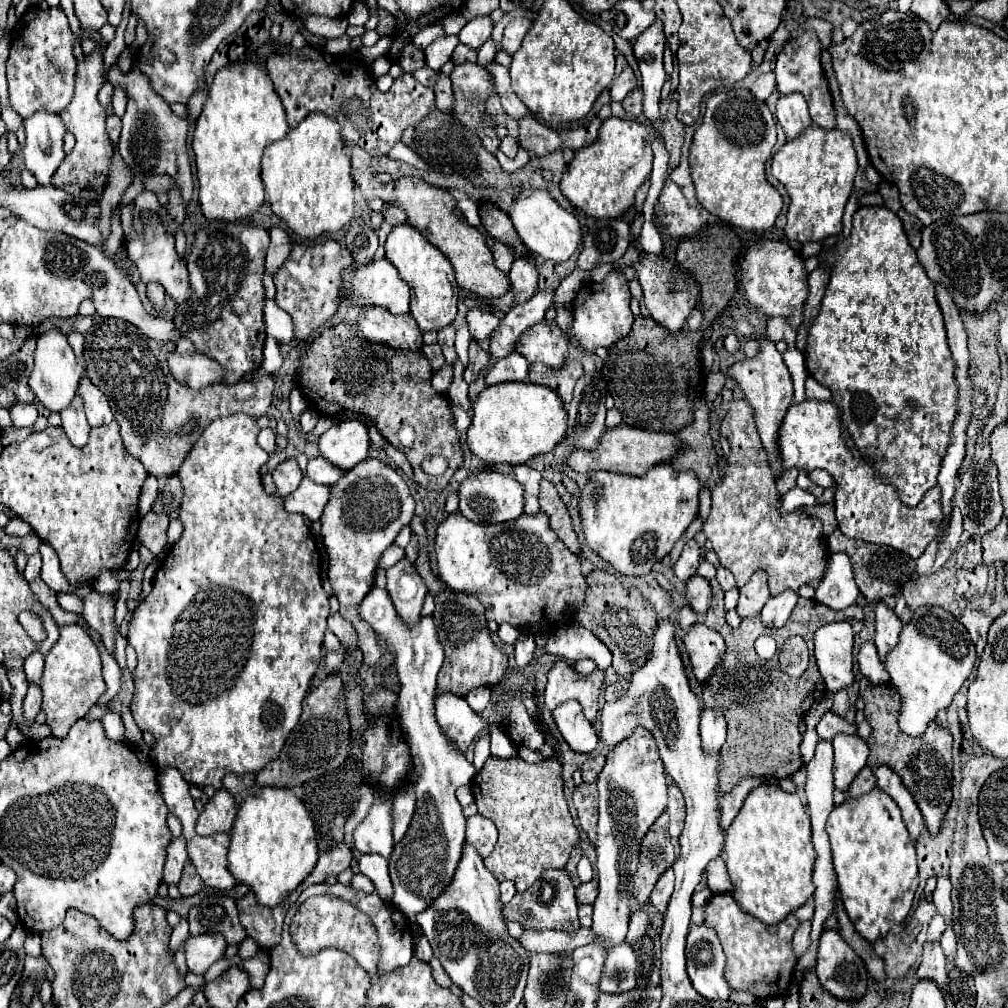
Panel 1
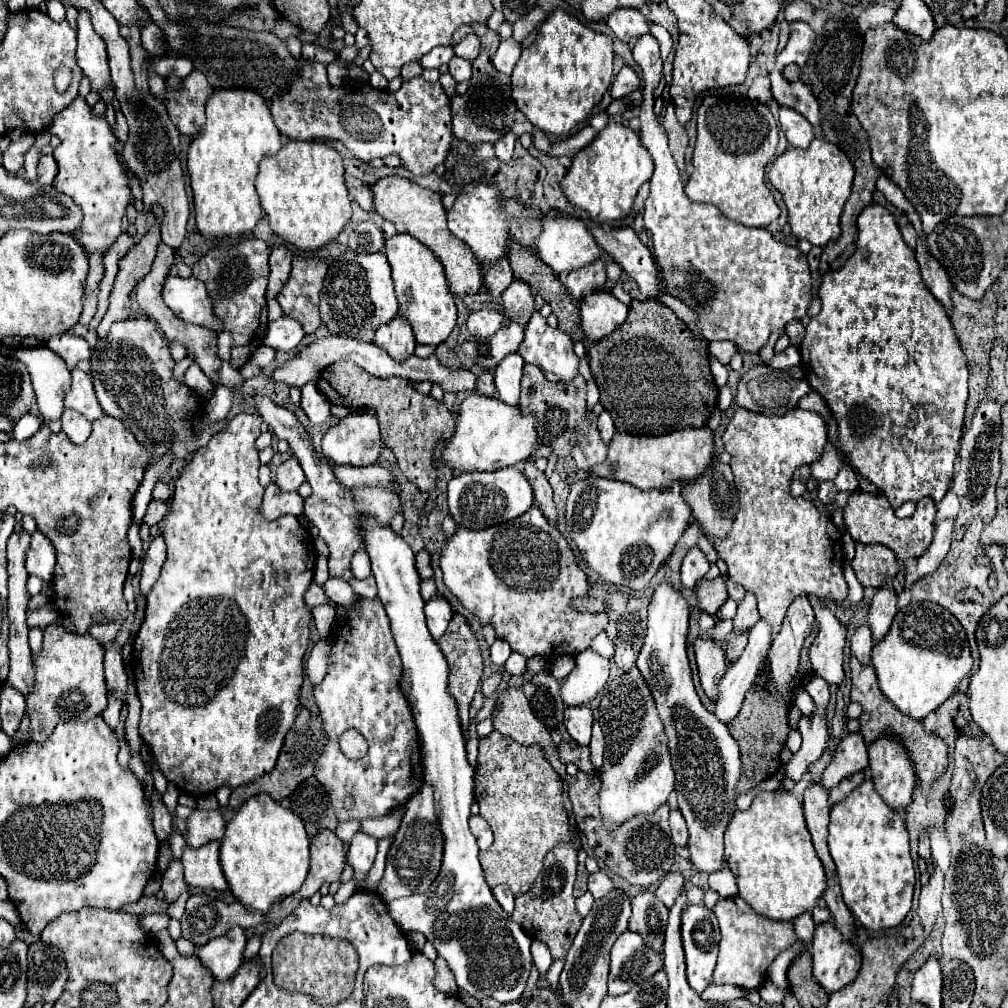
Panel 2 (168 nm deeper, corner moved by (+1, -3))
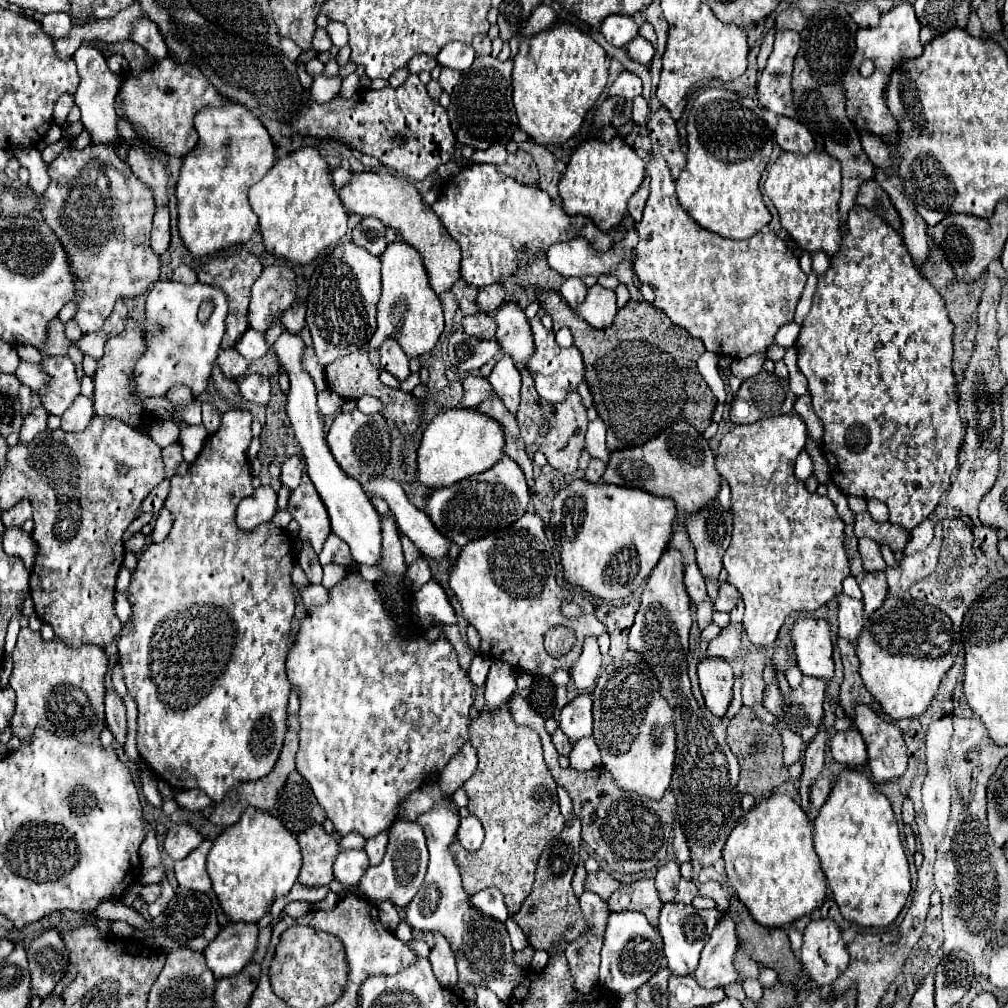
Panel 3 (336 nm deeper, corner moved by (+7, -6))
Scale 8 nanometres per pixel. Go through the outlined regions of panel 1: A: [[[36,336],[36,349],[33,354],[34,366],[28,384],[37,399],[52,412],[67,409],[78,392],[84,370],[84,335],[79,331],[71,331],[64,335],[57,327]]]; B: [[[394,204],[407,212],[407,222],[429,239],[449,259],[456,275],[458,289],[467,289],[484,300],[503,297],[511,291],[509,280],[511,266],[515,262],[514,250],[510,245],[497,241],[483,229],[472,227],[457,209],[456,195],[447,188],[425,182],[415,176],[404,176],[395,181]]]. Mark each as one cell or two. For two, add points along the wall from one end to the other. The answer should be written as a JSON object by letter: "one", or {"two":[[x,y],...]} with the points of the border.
{"A":{"two":[[67,336],[68,344],[74,352],[75,358],[82,365]]},"B":{"two":[[485,234],[483,236],[484,242],[492,253],[494,264],[507,274]]}}

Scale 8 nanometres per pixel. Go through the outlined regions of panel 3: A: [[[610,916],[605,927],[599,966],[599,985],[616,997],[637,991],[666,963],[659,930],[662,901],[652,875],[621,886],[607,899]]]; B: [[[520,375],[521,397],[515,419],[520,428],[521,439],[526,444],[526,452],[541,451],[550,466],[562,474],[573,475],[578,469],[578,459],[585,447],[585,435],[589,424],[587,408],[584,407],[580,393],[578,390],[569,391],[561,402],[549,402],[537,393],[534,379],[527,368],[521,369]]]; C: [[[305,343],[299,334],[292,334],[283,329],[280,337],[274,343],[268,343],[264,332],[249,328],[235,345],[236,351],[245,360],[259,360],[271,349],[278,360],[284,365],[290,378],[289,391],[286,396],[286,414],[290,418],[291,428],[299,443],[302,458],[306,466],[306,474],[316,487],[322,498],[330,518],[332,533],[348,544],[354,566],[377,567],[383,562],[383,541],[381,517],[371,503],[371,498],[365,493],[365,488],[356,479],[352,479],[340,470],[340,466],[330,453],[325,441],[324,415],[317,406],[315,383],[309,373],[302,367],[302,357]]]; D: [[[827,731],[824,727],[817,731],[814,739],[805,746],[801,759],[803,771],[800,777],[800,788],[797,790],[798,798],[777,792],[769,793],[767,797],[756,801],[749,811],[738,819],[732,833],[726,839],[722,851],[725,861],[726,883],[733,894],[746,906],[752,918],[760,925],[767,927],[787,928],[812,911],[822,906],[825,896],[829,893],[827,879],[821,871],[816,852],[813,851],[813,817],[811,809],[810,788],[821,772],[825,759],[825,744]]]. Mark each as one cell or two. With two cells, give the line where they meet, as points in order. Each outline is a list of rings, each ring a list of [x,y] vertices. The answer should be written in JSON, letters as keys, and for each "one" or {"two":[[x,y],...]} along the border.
{"A":{"two":[[611,912],[621,910],[640,912],[656,928]]},"B":"one","C":"one","D":{"two":[[797,798],[801,808],[809,815],[808,821],[812,824]]}}

